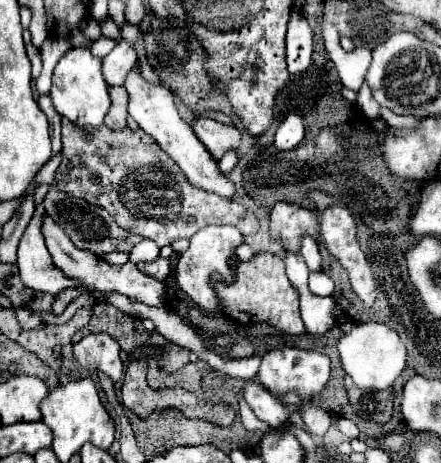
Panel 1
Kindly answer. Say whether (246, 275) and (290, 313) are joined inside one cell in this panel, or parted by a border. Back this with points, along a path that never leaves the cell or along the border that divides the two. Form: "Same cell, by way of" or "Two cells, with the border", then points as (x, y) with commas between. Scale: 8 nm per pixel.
Same cell, by way of (267, 293)

